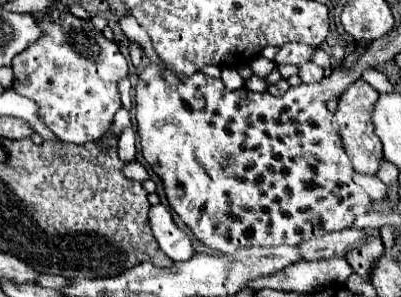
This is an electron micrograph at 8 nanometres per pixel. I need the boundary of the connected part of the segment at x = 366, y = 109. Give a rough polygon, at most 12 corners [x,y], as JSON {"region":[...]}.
{"region":[[365,80],[341,94],[333,114],[339,136],[363,174],[383,158],[371,112],[379,92]]}

